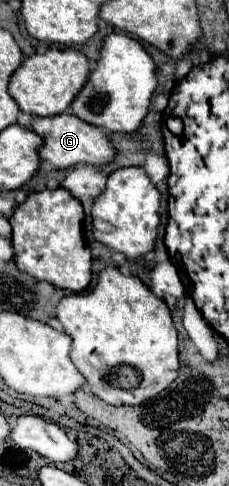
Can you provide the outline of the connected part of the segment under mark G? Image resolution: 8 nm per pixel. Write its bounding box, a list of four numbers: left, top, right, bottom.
[32,114,116,170]

